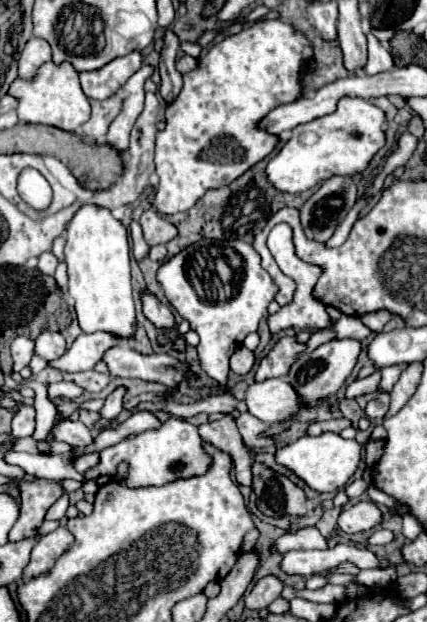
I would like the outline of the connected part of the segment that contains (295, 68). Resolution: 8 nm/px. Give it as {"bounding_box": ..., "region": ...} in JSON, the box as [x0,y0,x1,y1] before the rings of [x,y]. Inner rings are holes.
{"bounding_box":[155,18,315,214],"region":[[[279,18],[249,24],[239,34],[215,44],[205,58],[201,56],[199,66],[183,74],[183,88],[165,114],[167,128],[163,132],[157,132],[155,166],[161,182],[155,190],[155,208],[163,214],[185,212],[209,188],[227,186],[229,182],[245,174],[245,170],[267,158],[279,144],[279,138],[273,138],[273,134],[265,134],[257,126],[257,122],[261,122],[261,118],[265,118],[265,114],[275,106],[295,102],[303,96],[303,70],[315,70],[313,46],[299,30]]]}

